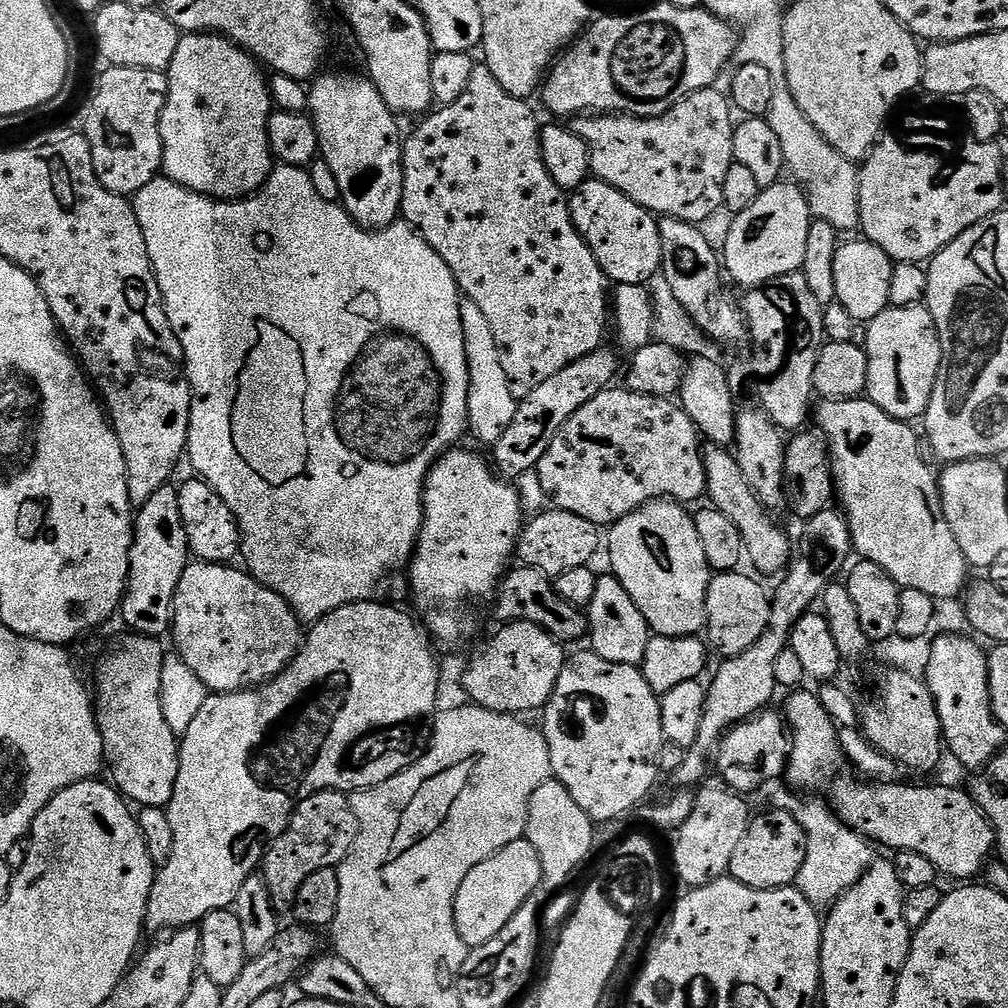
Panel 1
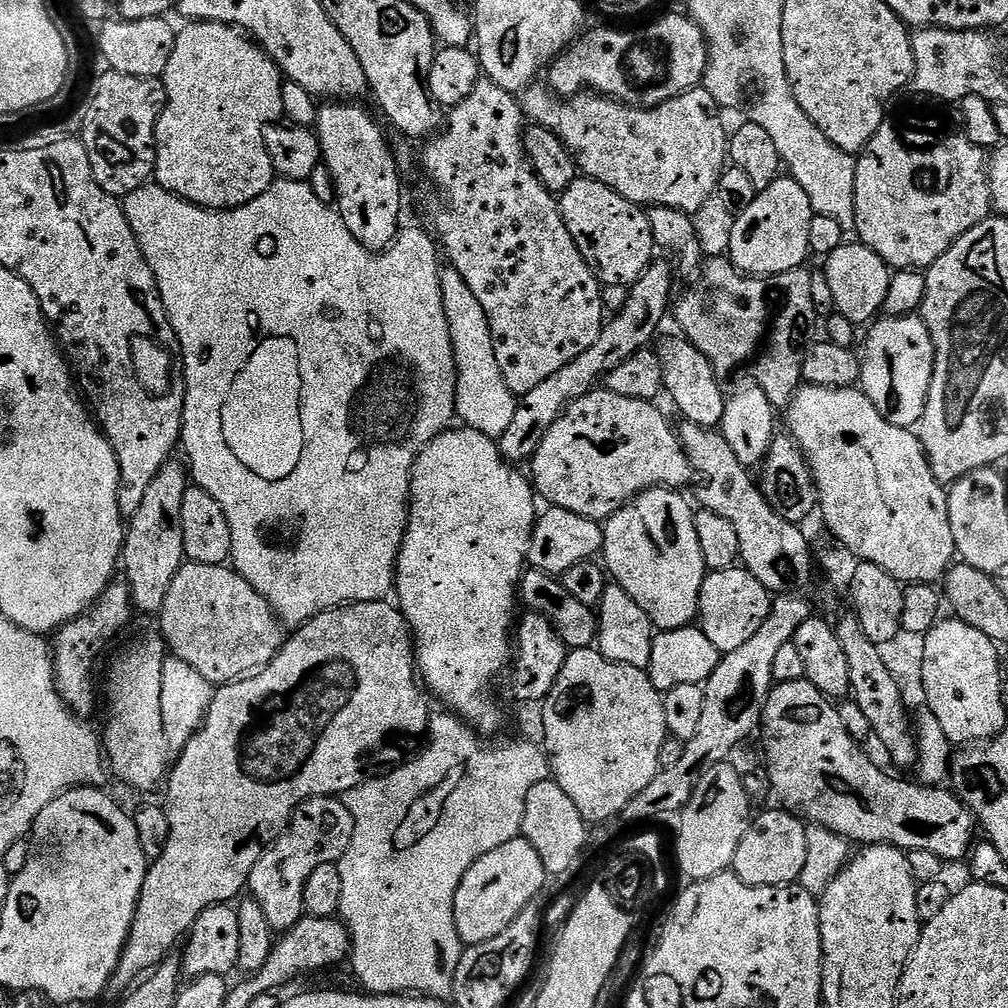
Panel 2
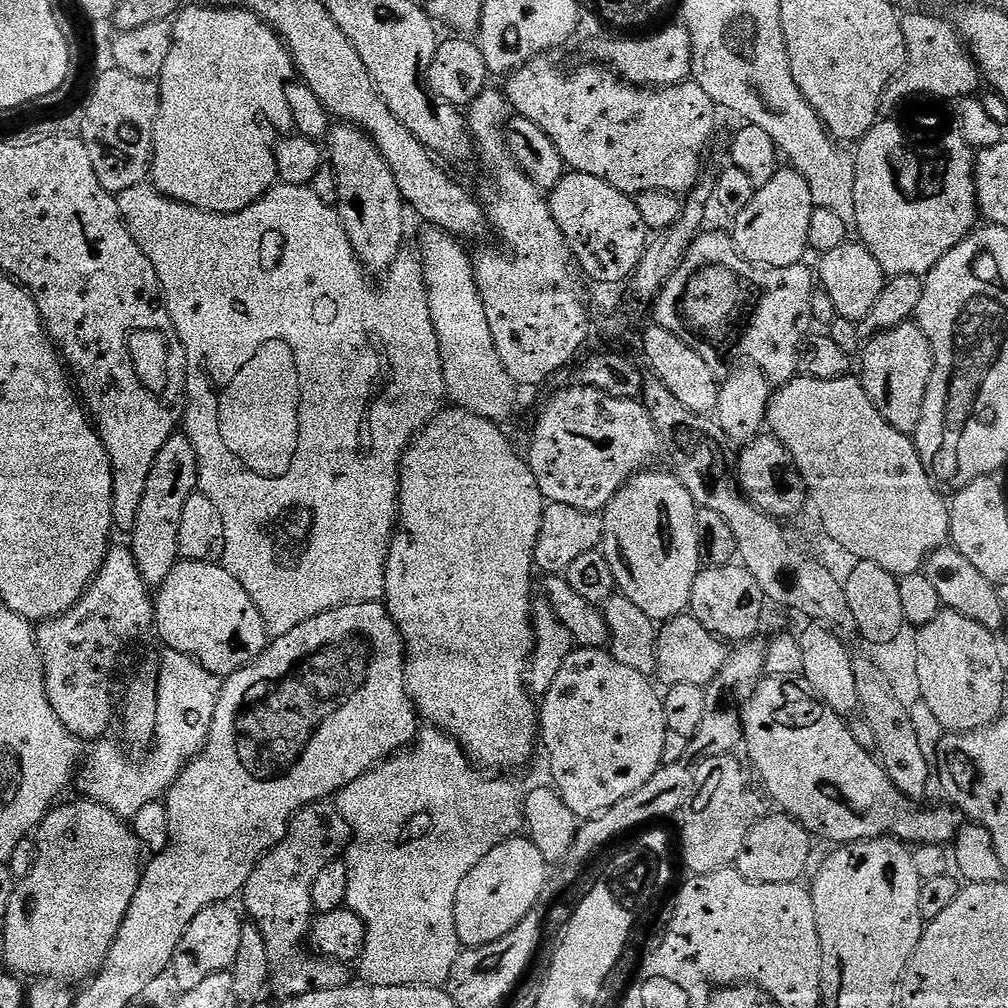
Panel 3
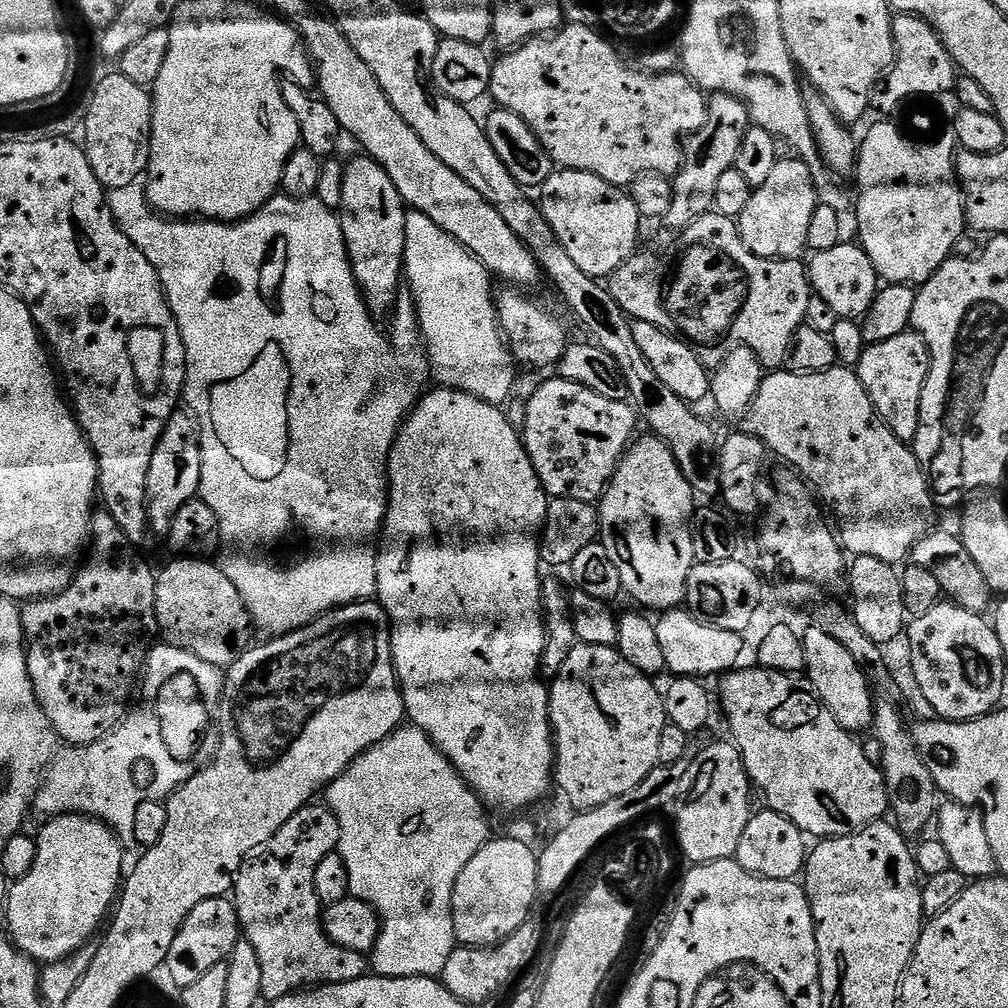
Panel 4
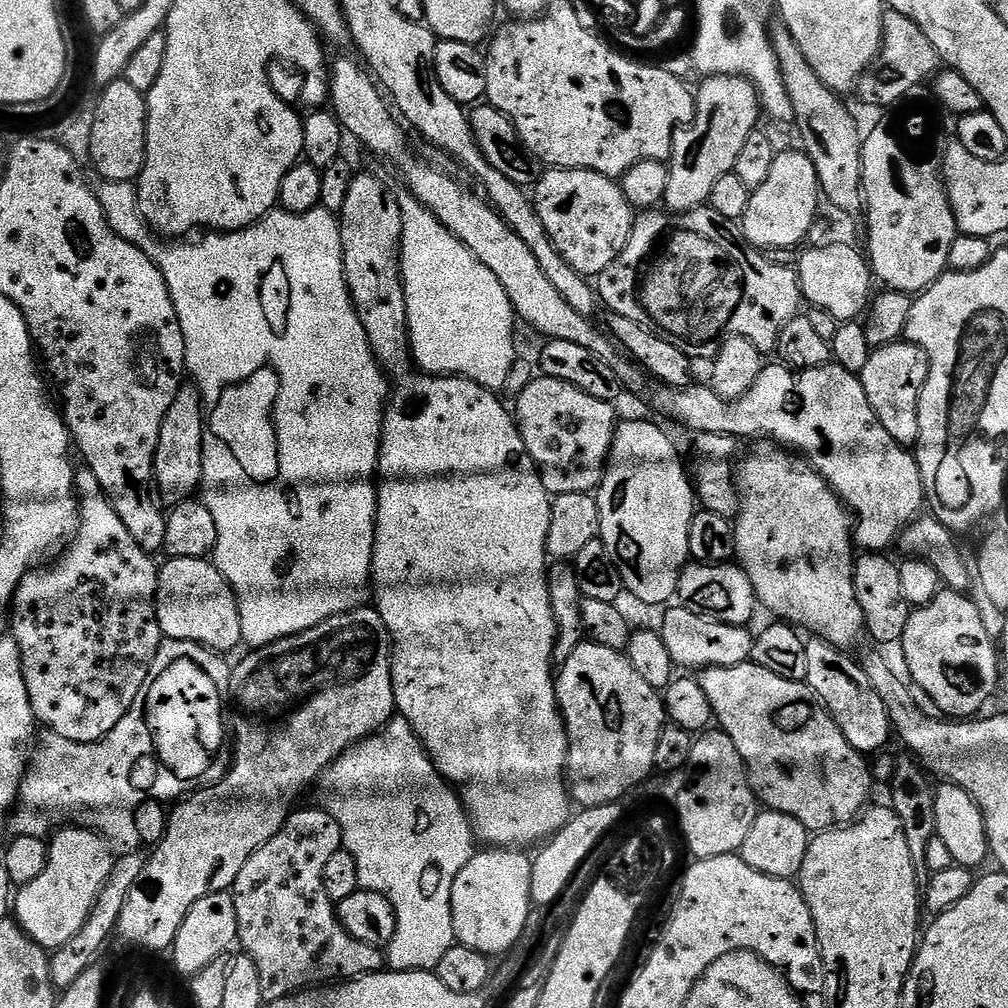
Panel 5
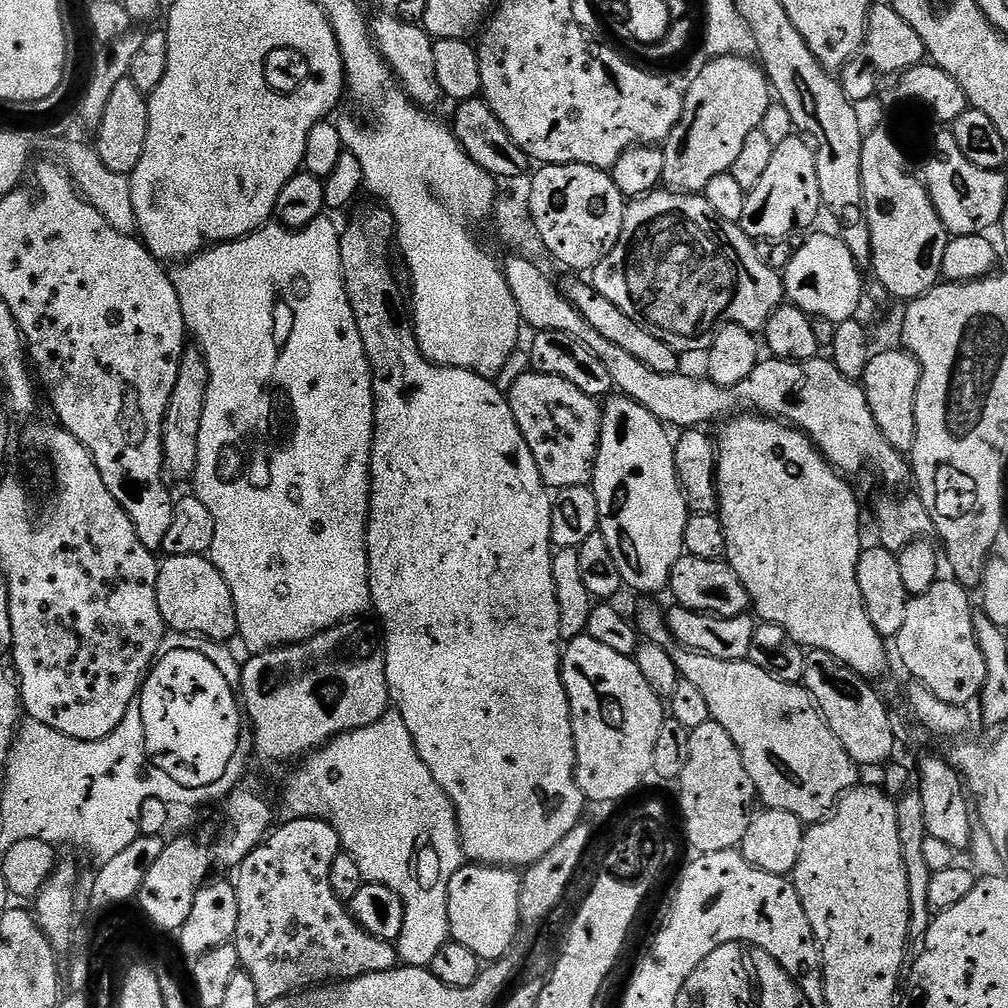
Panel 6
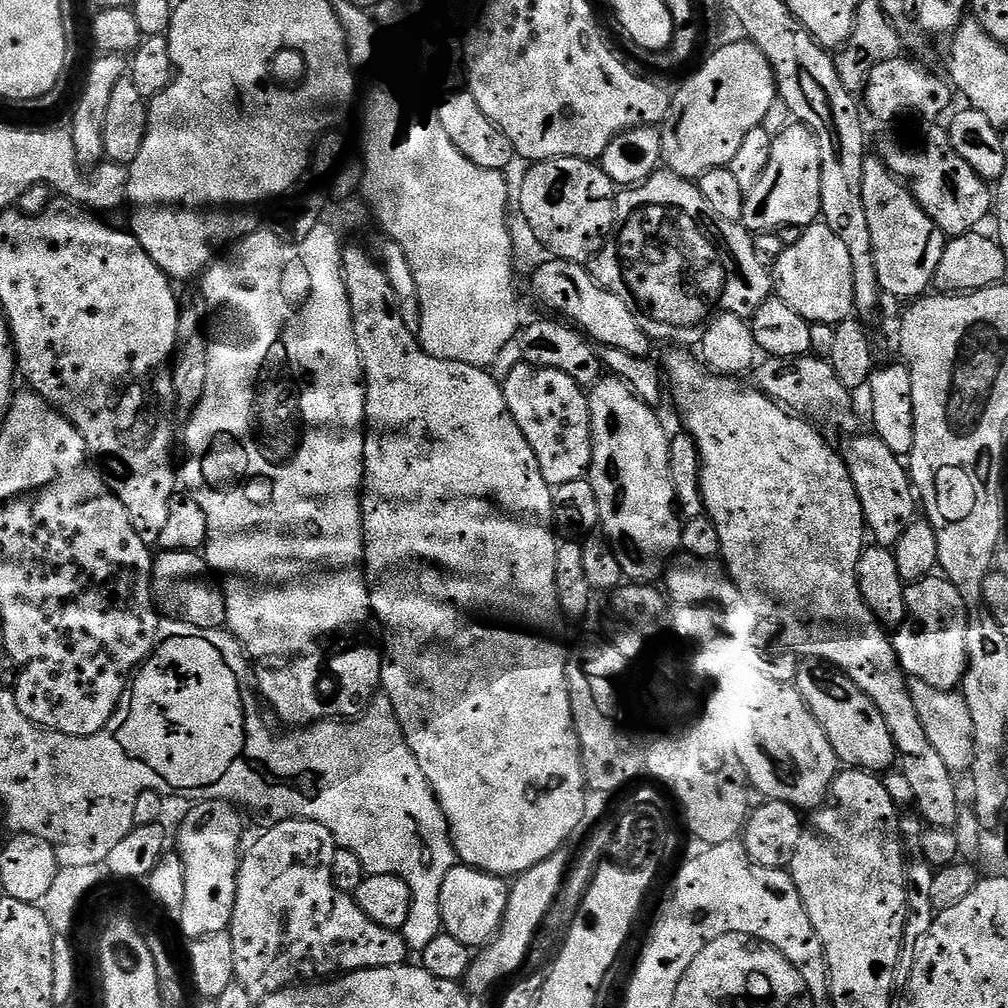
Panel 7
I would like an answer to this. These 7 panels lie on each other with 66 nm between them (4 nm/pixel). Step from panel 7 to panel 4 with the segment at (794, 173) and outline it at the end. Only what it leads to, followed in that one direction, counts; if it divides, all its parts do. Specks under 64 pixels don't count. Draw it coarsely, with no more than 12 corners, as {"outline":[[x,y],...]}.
{"outline":[[782,158],[754,189],[738,227],[756,256],[808,248],[812,171]]}

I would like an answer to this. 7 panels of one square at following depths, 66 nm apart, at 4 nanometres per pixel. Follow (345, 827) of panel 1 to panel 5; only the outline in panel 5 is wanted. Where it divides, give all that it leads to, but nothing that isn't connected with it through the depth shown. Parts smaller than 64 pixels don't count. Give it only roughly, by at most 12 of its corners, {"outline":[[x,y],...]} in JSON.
{"outline":[[293,811],[230,889],[265,1002],[383,972],[322,873],[344,835]]}

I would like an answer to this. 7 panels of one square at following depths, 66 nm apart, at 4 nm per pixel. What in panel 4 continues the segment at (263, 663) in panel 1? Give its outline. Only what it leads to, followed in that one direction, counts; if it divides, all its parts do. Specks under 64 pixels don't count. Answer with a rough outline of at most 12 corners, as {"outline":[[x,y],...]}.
{"outline":[[176,558],[156,577],[159,635],[213,669],[254,644],[219,563]]}

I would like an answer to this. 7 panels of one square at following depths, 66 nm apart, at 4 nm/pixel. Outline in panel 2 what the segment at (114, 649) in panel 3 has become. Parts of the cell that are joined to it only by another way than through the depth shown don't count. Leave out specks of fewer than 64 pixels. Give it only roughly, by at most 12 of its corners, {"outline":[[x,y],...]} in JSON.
{"outline":[[113,582],[51,641],[56,689],[81,718],[96,708],[96,663],[134,617]]}

